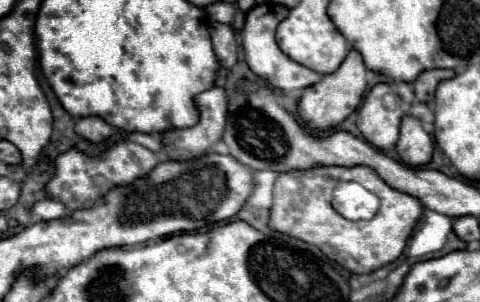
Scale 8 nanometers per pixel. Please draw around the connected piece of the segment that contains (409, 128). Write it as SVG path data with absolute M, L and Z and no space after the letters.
M405 115L401 119L401 135L397 141L397 153L403 163L417 167L431 161L433 153L433 141L429 133L421 127L421 121L417 117Z

